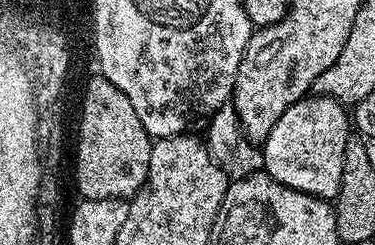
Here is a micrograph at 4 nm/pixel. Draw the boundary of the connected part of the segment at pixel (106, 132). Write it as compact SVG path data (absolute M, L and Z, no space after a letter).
M94 74L89 82L84 85L88 99L86 101L86 113L84 124L84 137L81 139L80 154L80 183L87 193L86 200L123 200L128 201L136 196L137 191L143 186L147 178L147 170L151 162L151 150L153 140L143 124L139 122L139 117L135 114L135 109L127 99L127 94L100 74Z

